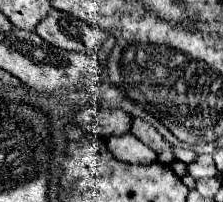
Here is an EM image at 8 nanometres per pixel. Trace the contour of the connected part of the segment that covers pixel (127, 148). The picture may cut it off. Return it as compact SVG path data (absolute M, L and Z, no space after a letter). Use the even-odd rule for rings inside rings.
M127 133L121 137L109 137L107 139L107 147L111 149L111 153L127 163L137 163L137 165L145 165L145 163L153 163L157 161L157 155L151 147L143 145L135 135Z

